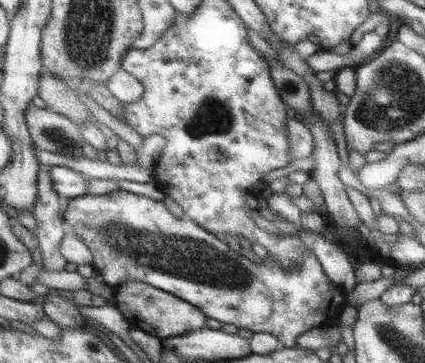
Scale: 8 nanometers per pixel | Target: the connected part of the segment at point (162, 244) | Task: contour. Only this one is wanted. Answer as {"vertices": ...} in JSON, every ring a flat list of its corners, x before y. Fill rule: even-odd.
{"vertices":[[118,188,118,190,111,194,88,195,86,193,83,196,74,199,66,199,66,201,67,209,66,213,64,213,64,219,67,221,67,228,70,231,74,231,74,234,78,234,80,239,84,240,84,243,90,247,93,256,95,257,93,267,96,271,101,273,104,283,108,284,110,287,117,288,121,283,126,283,130,280,144,281,153,287,158,287,158,289,162,289,167,293,172,293,177,297,189,301,192,305,197,305,209,318,217,319,224,324,230,323,236,325,236,327,248,329,253,333,266,332,275,334,285,347,296,347,296,345,298,345,298,337,300,337,302,333,306,333,314,328,333,325,333,323,338,320,340,309,348,304,348,290,342,286,338,286,336,282,333,282,328,275,326,275,322,262,320,262,316,253,312,250,306,250,306,254,304,254,304,258,302,258,302,266,300,266,298,270,288,270,288,268,284,268,284,266,280,264,280,260,278,260,276,256,272,255,268,255,268,257,262,259,260,263,250,261,248,257,244,257,244,255,239,252,233,251,232,247,230,247,224,239,210,233,206,228,198,224,197,221,186,216,176,217,176,215,172,215,172,213,168,211,168,207,166,207,162,201,146,197,146,195,136,195,136,193,130,193,130,191,124,191]]}

